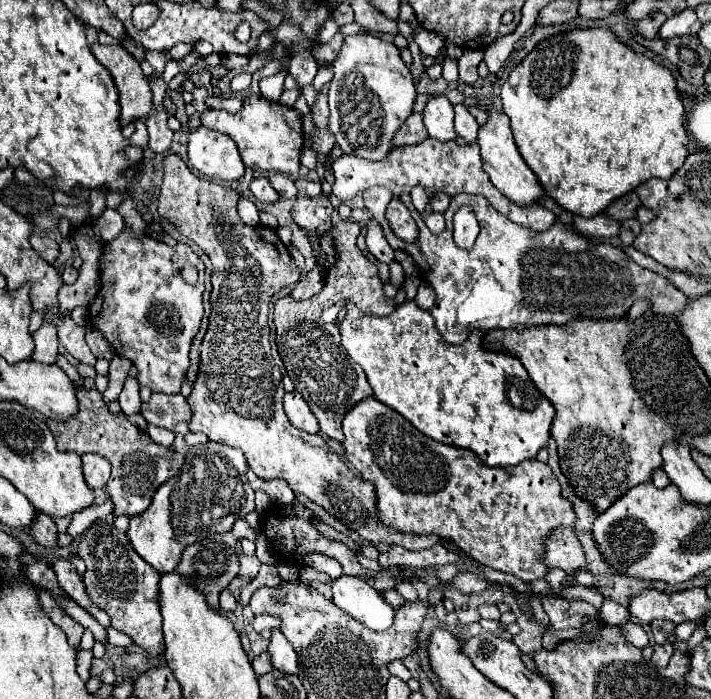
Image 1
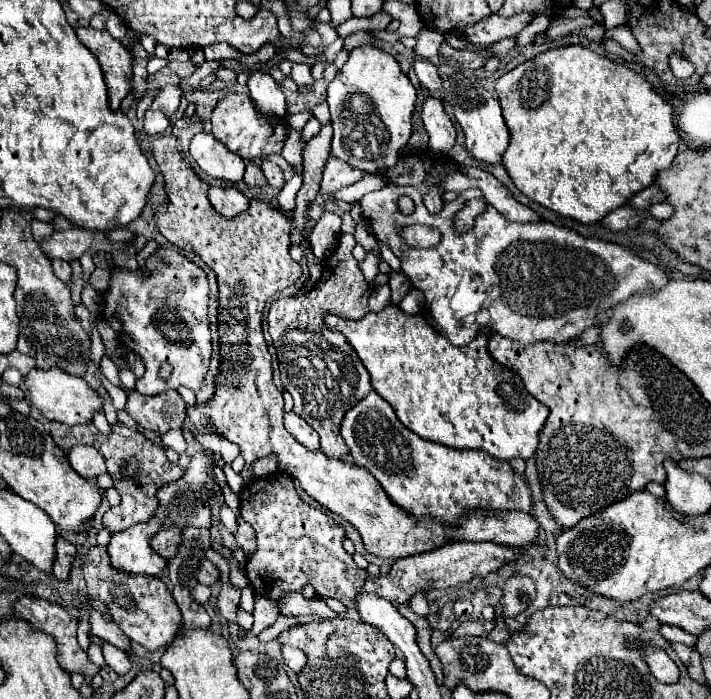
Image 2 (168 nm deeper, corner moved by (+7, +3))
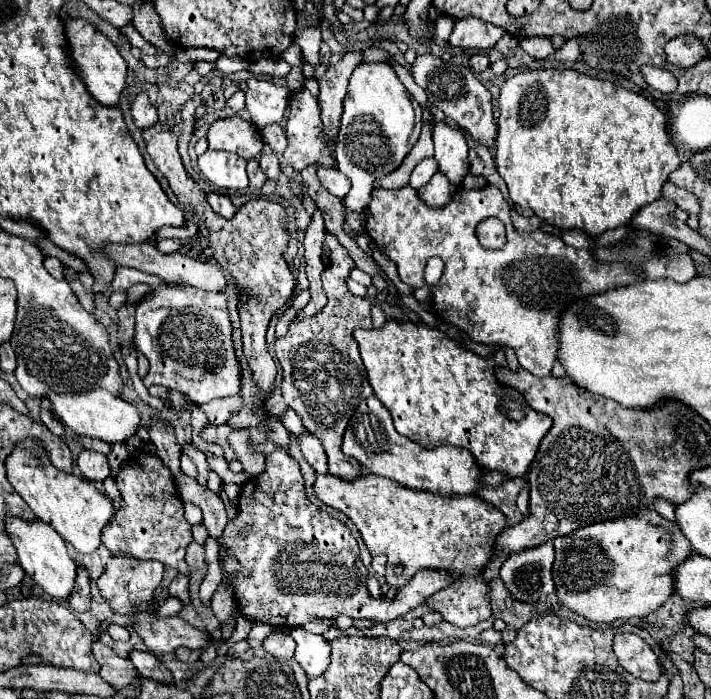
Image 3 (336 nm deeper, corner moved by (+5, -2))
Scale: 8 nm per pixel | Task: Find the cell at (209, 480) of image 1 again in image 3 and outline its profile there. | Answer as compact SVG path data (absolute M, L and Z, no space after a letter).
M111 555L107 561L107 567L103 571L103 575L97 579L97 587L101 591L101 595L105 597L105 601L111 605L111 609L115 613L121 615L129 615L135 607L151 607L153 603L153 593L159 587L163 577L163 565L161 563L149 563L149 561L139 561L131 555Z

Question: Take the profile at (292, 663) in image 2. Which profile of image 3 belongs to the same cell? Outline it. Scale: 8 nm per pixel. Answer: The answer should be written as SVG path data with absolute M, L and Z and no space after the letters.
M293 627L291 635L293 635L295 643L297 643L295 661L303 667L303 671L309 677L323 675L325 669L331 663L331 659L329 659L329 653L331 653L329 643L321 635L307 633L301 627Z

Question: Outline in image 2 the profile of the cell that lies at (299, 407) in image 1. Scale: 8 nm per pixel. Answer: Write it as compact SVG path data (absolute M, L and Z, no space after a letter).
M295 412L285 414L285 428L299 444L307 446L309 450L319 450L319 434Z

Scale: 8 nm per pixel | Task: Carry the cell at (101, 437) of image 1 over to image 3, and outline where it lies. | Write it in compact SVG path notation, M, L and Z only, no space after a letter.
M137 451L131 455L129 463L121 467L121 475L115 479L123 503L115 511L109 525L103 529L103 545L111 553L127 553L137 559L155 559L163 565L179 569L179 573L189 578L189 567L185 563L185 551L193 541L191 525L183 517L183 501L177 495L173 473L163 461L149 453Z

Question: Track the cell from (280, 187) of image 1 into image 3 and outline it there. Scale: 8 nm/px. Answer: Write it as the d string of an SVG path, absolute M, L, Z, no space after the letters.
M271 153L271 155L263 155L261 161L259 161L259 165L261 165L263 173L267 175L267 179L277 181L277 179L281 177L281 165L279 165L277 155L273 155L273 153Z

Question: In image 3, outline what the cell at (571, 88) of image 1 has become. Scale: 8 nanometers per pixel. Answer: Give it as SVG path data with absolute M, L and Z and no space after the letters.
M537 69L537 71L525 71L519 73L511 79L507 79L501 85L501 95L499 95L499 133L497 133L497 143L495 143L495 163L497 163L497 171L499 175L505 179L507 189L509 189L509 197L515 205L521 207L529 207L535 211L537 217L541 217L543 221L561 227L561 229L581 229L589 235L601 235L609 229L627 225L629 219L635 215L635 211L639 211L639 207L653 203L655 199L659 199L659 191L663 187L663 183L667 181L669 173L673 173L675 169L679 169L679 157L677 157L677 149L667 133L667 115L657 109L651 101L647 101L643 95L633 93L625 87L613 85L611 81L601 81L589 75L583 75L575 69Z

